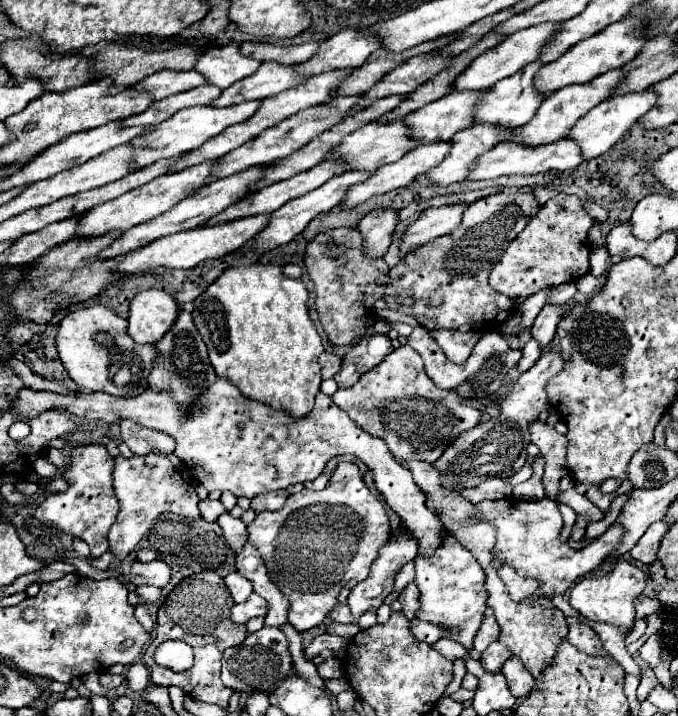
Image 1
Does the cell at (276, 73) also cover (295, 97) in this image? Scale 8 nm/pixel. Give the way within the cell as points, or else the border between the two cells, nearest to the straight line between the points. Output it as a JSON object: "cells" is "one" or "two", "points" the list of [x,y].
{"cells":"two","points":[[261,101],[268,99],[268,96],[280,95],[280,92],[288,91],[288,88],[304,83],[307,77]]}

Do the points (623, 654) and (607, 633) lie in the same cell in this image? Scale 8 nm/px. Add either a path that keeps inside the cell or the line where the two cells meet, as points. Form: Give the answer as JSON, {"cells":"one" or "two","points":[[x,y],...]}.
{"cells":"one","points":[[614,643]]}

